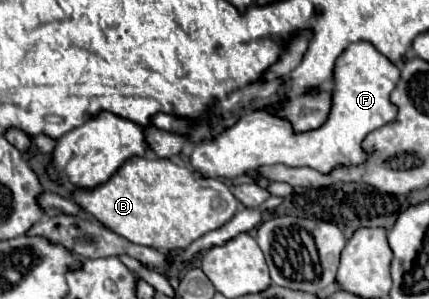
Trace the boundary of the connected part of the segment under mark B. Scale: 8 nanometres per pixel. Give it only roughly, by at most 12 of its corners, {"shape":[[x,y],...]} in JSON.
{"shape":[[128,159],[74,199],[110,231],[160,251],[238,211],[224,181]]}

